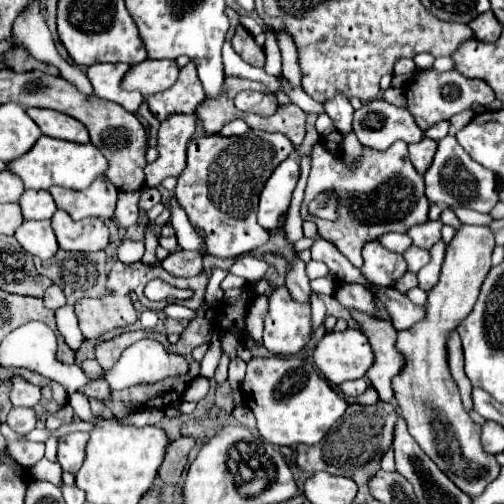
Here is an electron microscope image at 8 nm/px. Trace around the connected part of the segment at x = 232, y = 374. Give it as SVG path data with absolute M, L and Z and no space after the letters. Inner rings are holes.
M232 359L230 369L228 369L228 383L234 389L238 389L242 379L244 379L244 373L246 373L246 363L242 359Z

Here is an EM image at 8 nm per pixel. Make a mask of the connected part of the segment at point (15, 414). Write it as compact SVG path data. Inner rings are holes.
M12 409L8 413L8 421L12 431L16 431L18 435L26 435L28 431L34 429L36 425L36 415L34 415L34 409Z

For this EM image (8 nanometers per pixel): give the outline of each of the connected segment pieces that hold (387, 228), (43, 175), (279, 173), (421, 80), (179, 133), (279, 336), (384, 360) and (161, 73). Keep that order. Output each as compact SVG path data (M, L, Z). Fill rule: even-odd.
M320 141L312 147L312 169L306 185L306 195L302 203L302 219L312 219L318 225L322 239L328 239L338 247L338 251L354 265L362 267L362 247L384 233L406 233L412 225L428 221L428 199L424 195L422 175L412 167L408 159L406 143L392 143L386 151L362 149L362 155L350 167L340 151L330 151ZM336 191L338 195L338 219L326 221L308 213L308 203L324 193Z
M42 135L26 155L14 159L14 163L8 163L6 169L14 171L22 179L24 189L34 189L34 187L48 189L52 185L60 185L66 189L80 191L80 189L86 189L98 175L102 175L106 167L108 167L108 161L100 155L100 151L92 143L80 145L80 143L70 143L70 141Z
M288 157L282 161L272 177L266 181L262 193L260 193L260 209L258 209L258 223L274 231L280 223L280 217L288 211L292 191L300 177L300 165L294 157Z
M434 69L422 71L418 77L414 77L414 81L406 85L404 93L408 99L408 111L414 115L422 131L428 131L434 123L450 119L452 115L470 109L474 103L480 103L482 107L488 107L492 103L492 89L486 81L464 77L456 69L446 73L438 73Z
M172 115L158 131L158 159L146 165L146 185L156 187L168 175L178 177L186 165L186 145L196 131L194 115Z
M286 285L274 287L264 317L264 347L276 355L294 355L312 339L310 303L292 299Z
M350 311L350 315L360 323L362 331L370 339L372 351L374 351L374 363L370 371L366 373L368 381L374 385L382 401L392 401L394 393L390 387L390 379L400 371L402 367L402 357L394 349L396 343L396 329L392 327L390 321L380 321L380 319L370 319L358 311Z
M146 59L130 67L122 87L126 87L126 91L140 91L142 95L156 95L176 83L178 71L180 69L170 59Z

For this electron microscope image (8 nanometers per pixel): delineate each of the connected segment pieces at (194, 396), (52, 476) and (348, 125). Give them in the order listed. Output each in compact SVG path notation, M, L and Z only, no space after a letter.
M197 377L190 383L186 391L183 394L182 399L186 402L199 402L208 393L210 383L207 378Z
M43 457L29 472L33 480L47 480L62 487L62 468L58 462L50 462Z
M334 95L334 99L328 99L324 103L324 109L326 113L332 117L336 129L340 133L348 133L352 131L352 115L354 115L354 109L348 101L346 95Z

